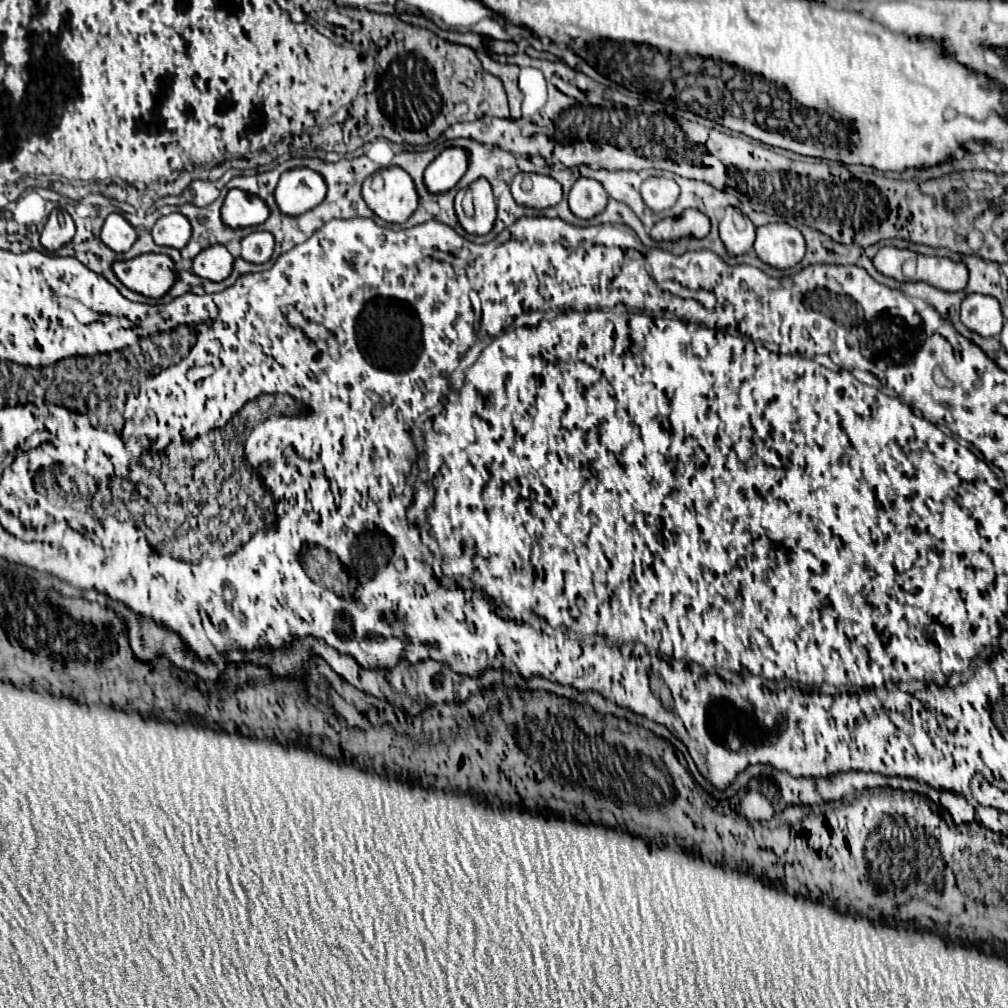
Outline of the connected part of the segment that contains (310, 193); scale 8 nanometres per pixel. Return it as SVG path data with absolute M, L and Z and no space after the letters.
M292 168L280 176L274 196L284 214L298 216L326 198L326 180L312 168Z

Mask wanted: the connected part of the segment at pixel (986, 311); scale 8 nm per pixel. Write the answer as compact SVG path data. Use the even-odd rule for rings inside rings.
M970 294L962 302L962 322L980 336L998 336L1002 330L1002 310L994 296Z

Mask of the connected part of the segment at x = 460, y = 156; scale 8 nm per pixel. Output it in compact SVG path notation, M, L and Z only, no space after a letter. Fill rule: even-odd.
M460 146L446 148L426 168L424 172L426 188L434 194L448 192L466 174L466 168L468 168L468 152Z

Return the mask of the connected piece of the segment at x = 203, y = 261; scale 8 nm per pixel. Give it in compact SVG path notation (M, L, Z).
M214 244L210 248L204 248L194 260L192 260L192 272L200 278L220 282L232 272L234 256L226 250L222 244Z

